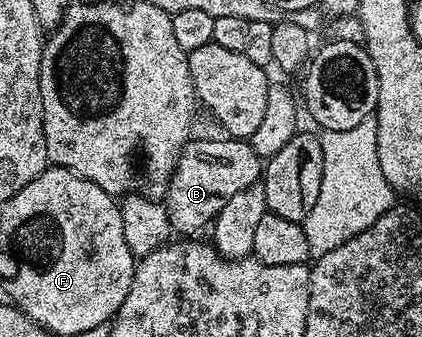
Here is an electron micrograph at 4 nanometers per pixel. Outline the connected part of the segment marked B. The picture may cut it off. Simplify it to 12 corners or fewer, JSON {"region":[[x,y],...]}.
{"region":[[190,140],[163,199],[197,236],[263,162],[245,140]]}

